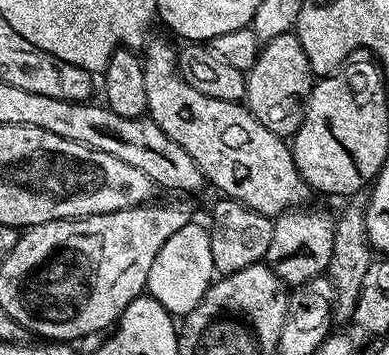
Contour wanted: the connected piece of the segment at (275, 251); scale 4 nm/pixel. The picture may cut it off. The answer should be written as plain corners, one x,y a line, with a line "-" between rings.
297,208
284,211
274,218
272,244
268,244
265,265
287,287
304,286
325,275
332,260
332,240
334,239
335,215
326,210

